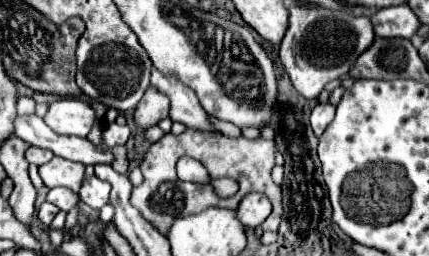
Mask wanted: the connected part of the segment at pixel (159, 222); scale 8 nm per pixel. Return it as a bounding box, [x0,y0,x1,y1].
[131,129,283,233]

